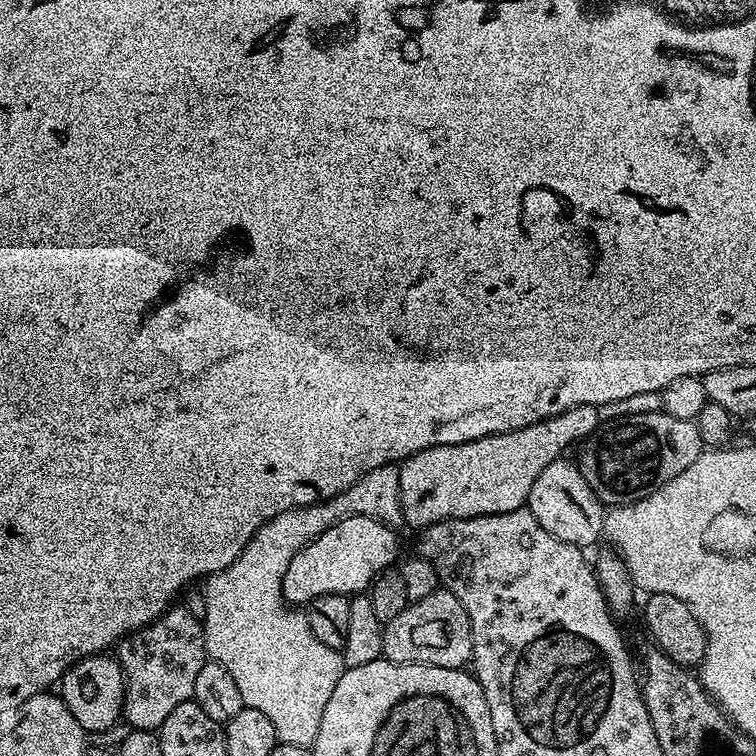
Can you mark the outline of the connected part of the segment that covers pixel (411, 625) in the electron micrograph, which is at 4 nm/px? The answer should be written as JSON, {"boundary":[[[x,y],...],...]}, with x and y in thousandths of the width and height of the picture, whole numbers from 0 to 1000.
{"boundary":[[[578,780],[574,786],[563,786],[563,791],[546,794],[526,817],[508,827],[507,872],[522,878],[567,878],[586,884],[614,884],[624,872],[624,835],[622,817],[616,807],[611,807],[611,796],[601,791],[591,780]]]}

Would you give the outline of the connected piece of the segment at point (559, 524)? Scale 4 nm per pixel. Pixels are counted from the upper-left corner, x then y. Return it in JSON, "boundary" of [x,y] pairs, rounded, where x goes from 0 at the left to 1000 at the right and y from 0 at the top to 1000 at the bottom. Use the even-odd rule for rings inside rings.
{"boundary":[[[742,606],[730,611],[702,643],[697,672],[704,677],[713,694],[741,716],[754,717],[771,725],[798,710],[800,671],[782,648],[774,630],[757,610]]]}

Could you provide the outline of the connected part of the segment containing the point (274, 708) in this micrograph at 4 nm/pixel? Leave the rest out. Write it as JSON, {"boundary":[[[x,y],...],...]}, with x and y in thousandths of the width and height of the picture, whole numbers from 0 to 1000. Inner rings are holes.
{"boundary":[[[524,614],[489,622],[456,651],[448,651],[442,659],[423,667],[385,672],[357,685],[357,690],[348,693],[335,706],[320,733],[315,733],[315,738],[310,738],[299,754],[284,757],[267,772],[272,796],[269,828],[274,872],[304,886],[304,897],[310,897],[315,918],[320,918],[323,925],[323,935],[347,939],[347,944],[352,944],[352,950],[357,950],[357,956],[362,959],[366,980],[372,984],[405,989],[418,980],[426,939],[431,939],[431,929],[437,929],[437,918],[442,918],[442,907],[447,907],[447,897],[456,885],[454,866],[446,858],[421,849],[421,844],[415,844],[415,833],[410,833],[406,813],[378,798],[373,786],[373,765],[378,759],[378,749],[384,749],[384,738],[389,738],[394,728],[403,725],[437,696],[470,683],[504,688],[512,698],[520,701],[534,693],[534,681],[529,673],[529,620]]]}

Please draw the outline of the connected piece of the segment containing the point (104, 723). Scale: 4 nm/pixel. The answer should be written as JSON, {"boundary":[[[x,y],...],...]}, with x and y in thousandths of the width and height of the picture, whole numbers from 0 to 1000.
{"boundary":[[[148,865],[114,868],[101,874],[77,901],[77,919],[87,929],[93,944],[103,950],[112,970],[138,968],[160,956],[164,940],[164,889]]]}

